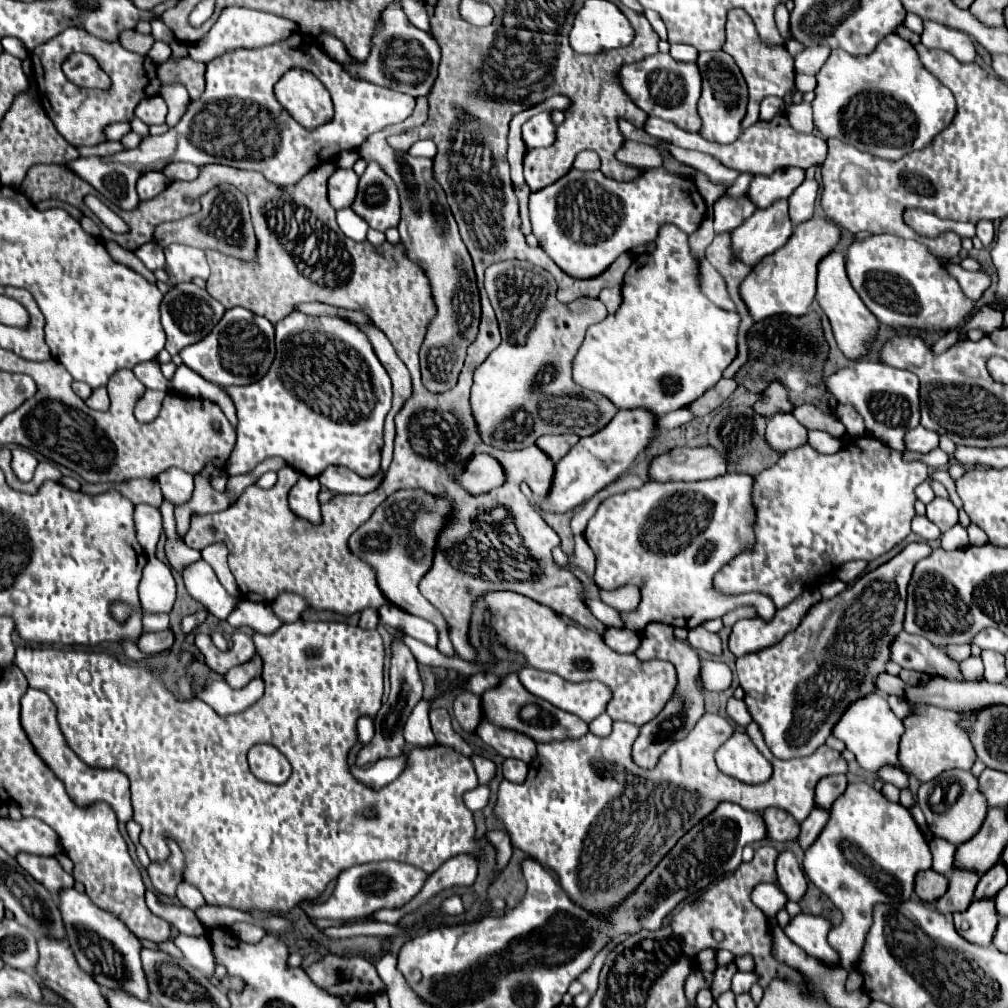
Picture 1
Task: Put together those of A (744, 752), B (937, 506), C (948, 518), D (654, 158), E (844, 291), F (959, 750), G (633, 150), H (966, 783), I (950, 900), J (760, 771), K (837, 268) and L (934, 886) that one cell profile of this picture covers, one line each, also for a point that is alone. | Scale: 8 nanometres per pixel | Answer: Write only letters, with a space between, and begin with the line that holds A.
A J
B C
D G
E K
F
H
I
L

